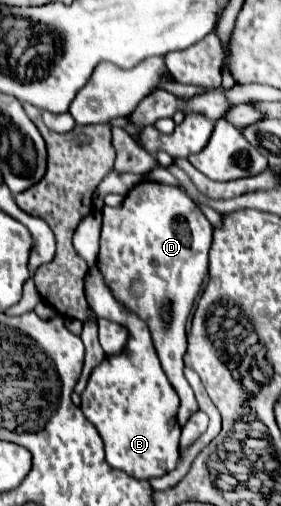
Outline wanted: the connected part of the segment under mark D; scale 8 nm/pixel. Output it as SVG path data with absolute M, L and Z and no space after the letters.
M144 180L138 186L134 186L118 208L104 206L102 216L104 216L102 238L100 238L100 254L96 266L104 276L106 286L112 290L114 298L148 324L156 354L164 366L170 384L176 388L180 396L182 404L178 410L178 422L180 426L184 426L186 420L198 410L194 392L188 380L184 378L182 356L186 352L186 320L192 310L194 298L200 292L204 276L208 274L208 250L210 250L214 228L210 226L202 210L180 188L152 182L152 180Z

